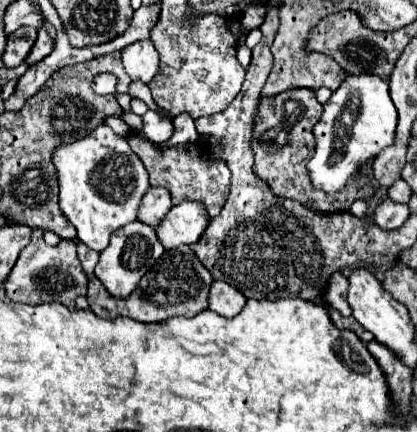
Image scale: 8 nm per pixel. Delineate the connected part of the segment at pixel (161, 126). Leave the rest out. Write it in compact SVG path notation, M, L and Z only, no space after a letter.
M146 111L142 115L142 133L152 141L152 143L164 143L172 137L172 121L158 115L156 111Z

